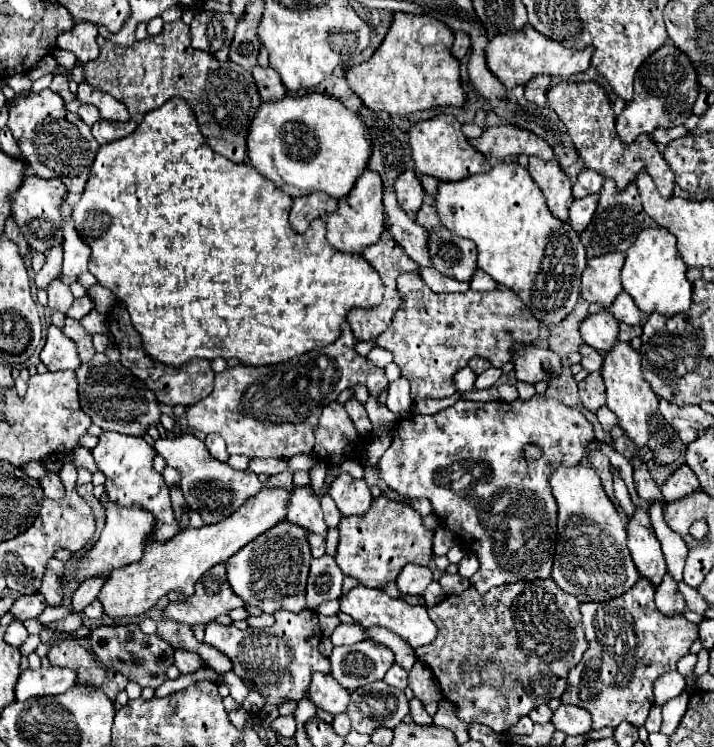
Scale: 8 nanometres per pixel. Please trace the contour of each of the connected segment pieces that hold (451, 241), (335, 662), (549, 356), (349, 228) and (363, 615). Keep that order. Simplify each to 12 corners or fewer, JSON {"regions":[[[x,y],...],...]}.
{"regions":[[[434,205],[416,223],[428,231],[434,269],[470,281],[478,269],[474,243],[448,231]],[[386,645],[334,647],[332,677],[348,691],[382,679],[394,665]],[[536,345],[514,353],[518,381],[562,375],[560,355]],[[366,169],[338,211],[326,239],[362,253],[384,233],[382,181]],[[356,585],[340,611],[380,625],[412,649],[432,643],[436,625],[422,605]]]}

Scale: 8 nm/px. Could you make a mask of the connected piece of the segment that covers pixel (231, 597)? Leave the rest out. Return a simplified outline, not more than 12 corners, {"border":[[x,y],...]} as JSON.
{"border":[[214,565],[196,593],[170,603],[164,617],[206,625],[244,601],[230,589],[226,567]]}

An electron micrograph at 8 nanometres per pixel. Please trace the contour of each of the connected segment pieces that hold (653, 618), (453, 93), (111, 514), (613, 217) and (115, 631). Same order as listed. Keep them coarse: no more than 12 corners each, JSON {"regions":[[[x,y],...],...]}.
{"regions":[[[640,579],[582,603],[590,647],[562,703],[642,727],[656,677],[698,639]],[[396,13],[346,73],[372,111],[462,107],[452,29]],[[108,503],[104,531],[72,569],[80,585],[140,561],[154,517]],[[612,179],[580,233],[586,257],[626,253],[656,223],[636,185],[618,193]],[[136,623],[90,633],[96,659],[140,687],[160,687],[174,649]]]}

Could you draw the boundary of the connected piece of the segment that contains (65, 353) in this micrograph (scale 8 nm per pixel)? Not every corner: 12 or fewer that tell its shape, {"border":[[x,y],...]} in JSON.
{"border":[[50,325],[40,353],[48,371],[78,369],[76,343]]}

